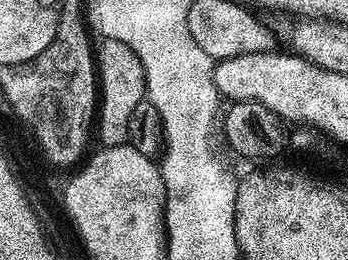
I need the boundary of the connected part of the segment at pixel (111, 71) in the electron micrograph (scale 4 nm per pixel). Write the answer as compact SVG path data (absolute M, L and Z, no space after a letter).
M102 38L101 44L97 43L95 47L95 70L99 80L99 118L95 123L95 131L101 134L101 143L106 147L122 146L130 138L130 120L135 107L139 105L141 100L146 98L145 90L145 70L139 61L137 54L127 45L123 45L123 41L115 41L114 39Z

